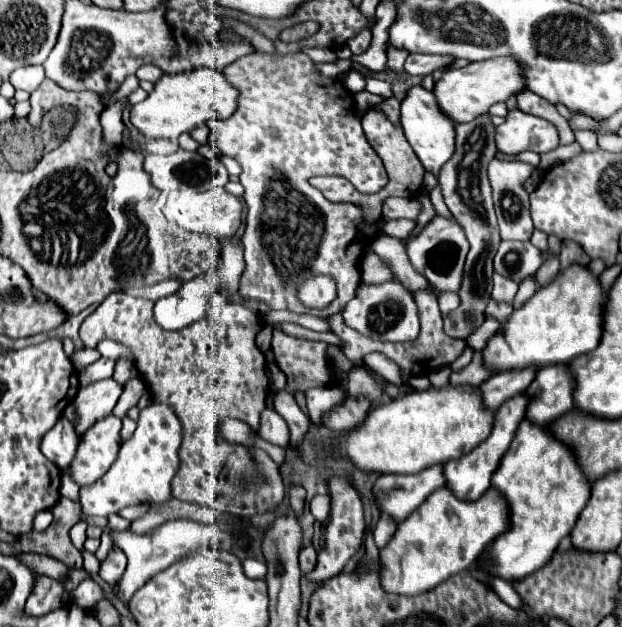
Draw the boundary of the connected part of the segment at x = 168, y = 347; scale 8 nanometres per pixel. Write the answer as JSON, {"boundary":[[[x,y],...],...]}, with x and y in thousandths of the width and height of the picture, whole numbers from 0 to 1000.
{"boundary":[[[203,467],[174,470],[174,477],[167,477],[129,522],[133,552],[154,555],[164,541],[180,541],[203,550],[215,566],[215,582],[232,611],[244,614],[244,633],[254,643],[270,643],[280,649],[280,659],[296,681],[289,751],[283,751],[277,764],[277,789],[283,796],[344,809],[357,818],[383,825],[441,818],[457,799],[457,774],[450,745],[424,719],[405,716],[431,764],[424,774],[405,774],[392,764],[386,764],[379,774],[360,770],[344,735],[344,713],[350,700],[357,700],[354,668],[379,665],[415,687],[418,656],[428,652],[434,604],[428,598],[428,573],[408,544],[412,531],[424,522],[421,506],[395,493],[383,467],[370,467],[363,496],[357,499],[363,525],[325,525],[322,515],[312,515],[293,528],[264,528],[248,512],[244,490],[248,483],[241,477],[225,477]]]}

